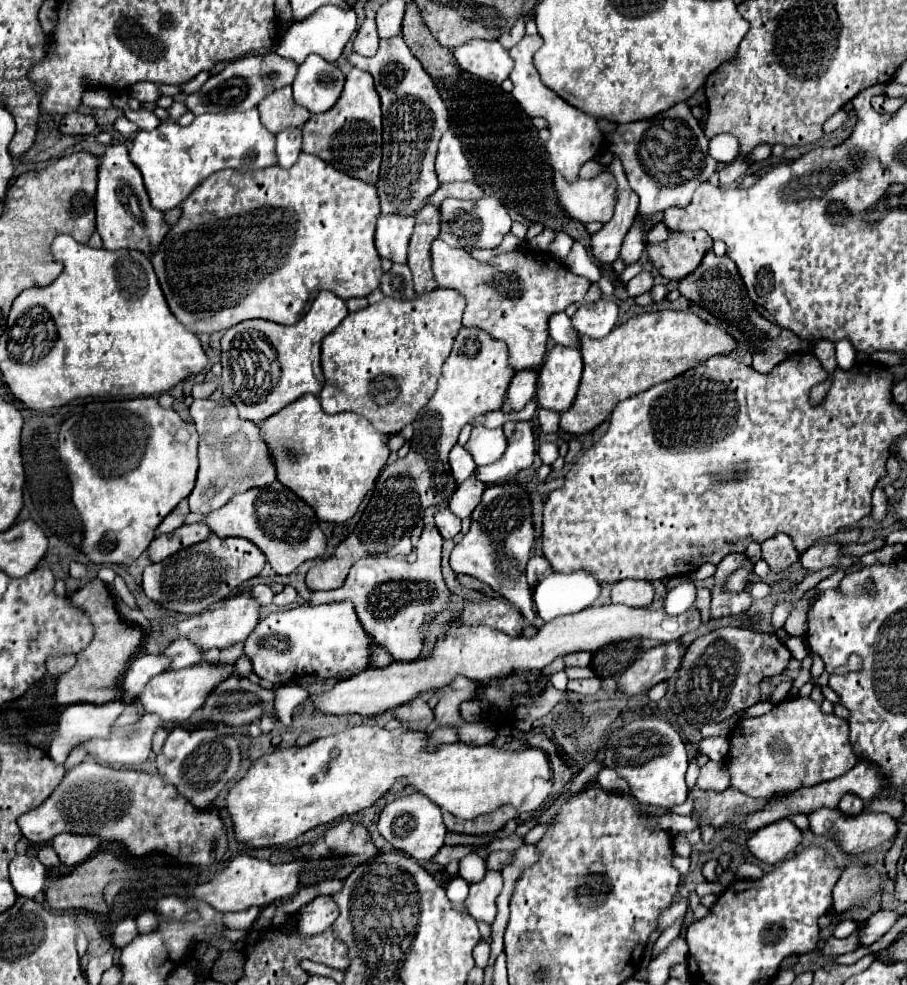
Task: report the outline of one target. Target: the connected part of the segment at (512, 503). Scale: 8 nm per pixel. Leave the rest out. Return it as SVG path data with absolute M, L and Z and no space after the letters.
M496 485L488 487L482 501L472 511L470 531L452 549L450 565L454 573L466 573L488 583L496 593L514 603L530 625L536 625L536 615L532 609L532 593L524 575L526 561L534 543L534 529L530 519L530 497L518 485Z

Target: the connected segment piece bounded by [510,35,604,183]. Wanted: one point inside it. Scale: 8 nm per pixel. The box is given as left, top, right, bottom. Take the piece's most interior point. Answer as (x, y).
(575, 137)

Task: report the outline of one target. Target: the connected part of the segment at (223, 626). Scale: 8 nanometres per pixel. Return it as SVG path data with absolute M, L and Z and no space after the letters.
M238 595L236 599L230 599L222 609L216 611L206 611L202 615L194 615L188 621L180 621L180 623L166 623L162 625L162 635L168 641L176 641L176 639L188 639L192 641L202 653L210 651L210 649L228 649L240 641L244 641L250 631L256 627L258 623L258 611L260 607L256 607L256 601L250 599L250 595Z

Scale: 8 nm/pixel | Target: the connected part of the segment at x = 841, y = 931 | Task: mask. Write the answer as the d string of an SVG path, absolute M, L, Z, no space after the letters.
M844 919L842 923L838 923L838 925L836 925L836 929L834 929L834 937L844 939L844 937L848 937L854 929L856 929L856 923L854 923L852 919Z

